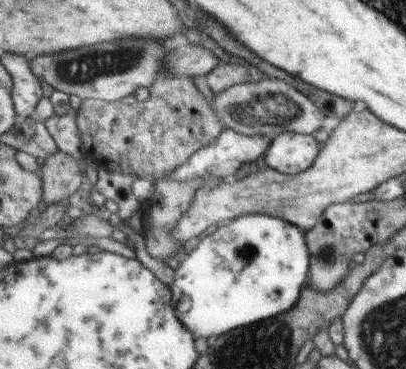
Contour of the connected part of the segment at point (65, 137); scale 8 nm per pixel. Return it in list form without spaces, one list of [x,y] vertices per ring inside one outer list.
[[[68,109],[68,112],[59,117],[52,113],[50,118],[42,121],[44,128],[54,141],[55,147],[74,160],[80,162],[83,158],[81,153],[81,142],[76,121],[73,119],[76,110]]]

